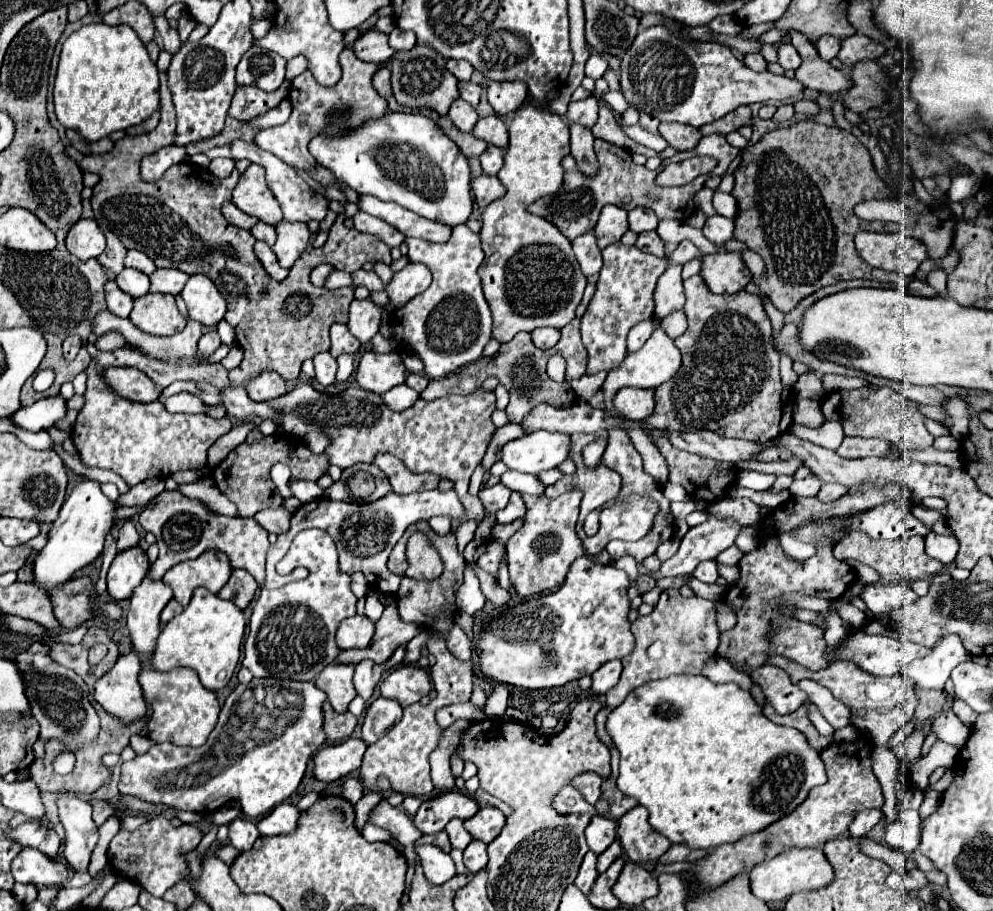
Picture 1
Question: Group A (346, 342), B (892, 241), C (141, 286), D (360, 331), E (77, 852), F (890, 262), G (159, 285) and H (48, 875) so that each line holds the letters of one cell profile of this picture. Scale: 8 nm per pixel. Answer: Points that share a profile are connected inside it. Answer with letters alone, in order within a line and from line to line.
A
B F
C
D
E
G
H

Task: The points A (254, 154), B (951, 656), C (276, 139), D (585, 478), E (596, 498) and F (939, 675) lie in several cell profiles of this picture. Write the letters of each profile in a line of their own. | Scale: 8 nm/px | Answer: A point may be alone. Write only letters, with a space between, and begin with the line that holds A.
A
B F
C
D E

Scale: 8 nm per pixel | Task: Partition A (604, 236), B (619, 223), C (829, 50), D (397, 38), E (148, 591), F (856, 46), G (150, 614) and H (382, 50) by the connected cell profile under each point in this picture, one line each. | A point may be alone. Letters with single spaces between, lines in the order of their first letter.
A B
C
D
E G
F
H

